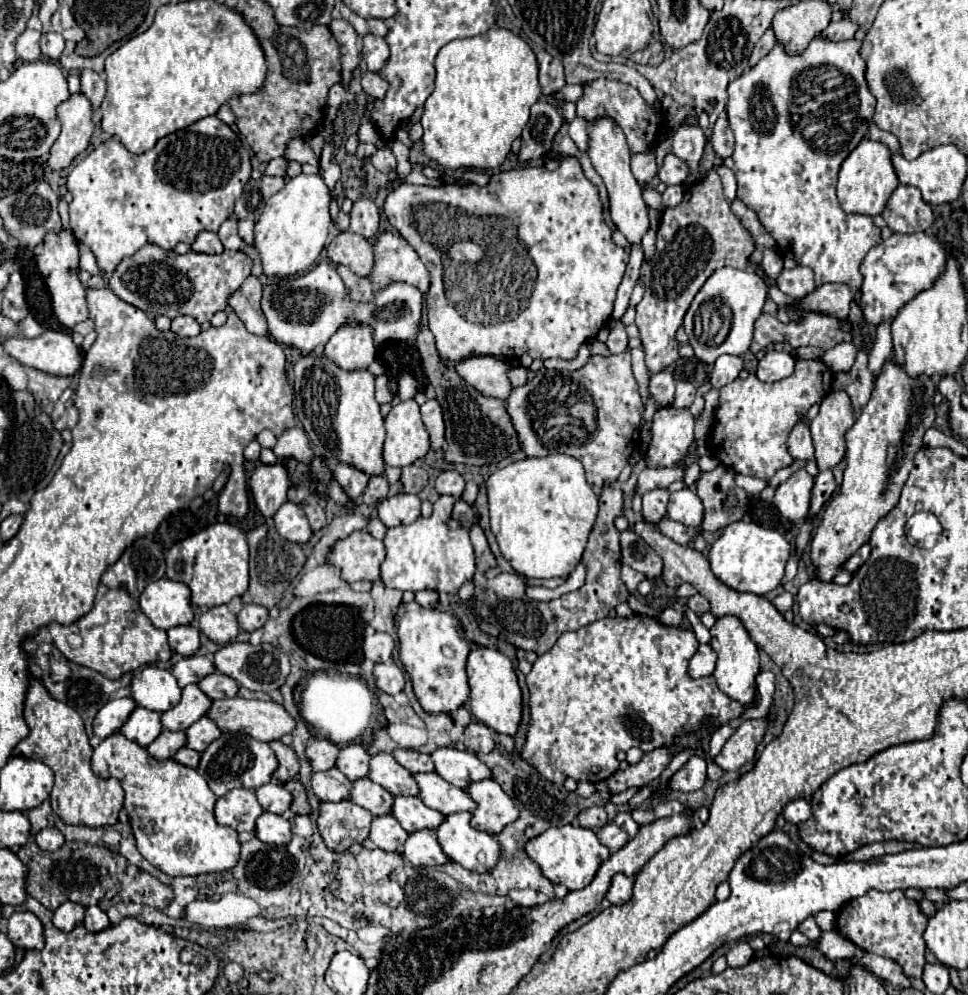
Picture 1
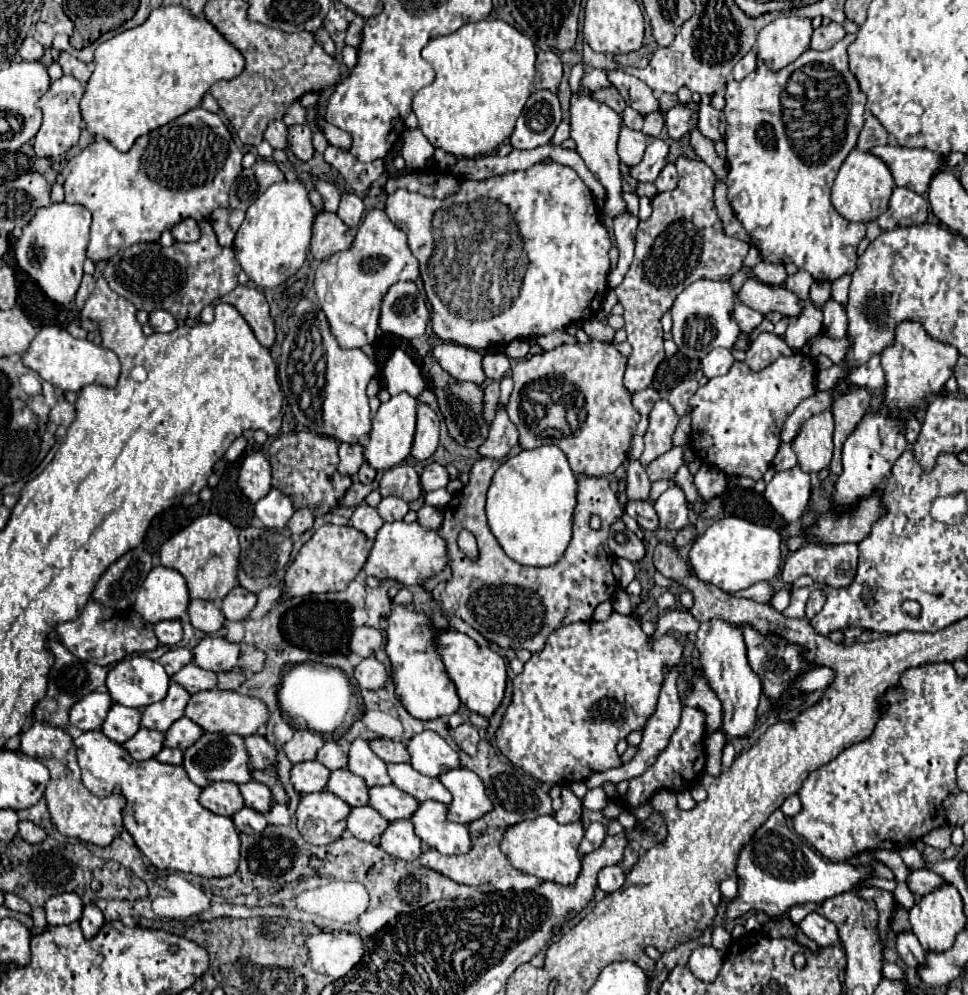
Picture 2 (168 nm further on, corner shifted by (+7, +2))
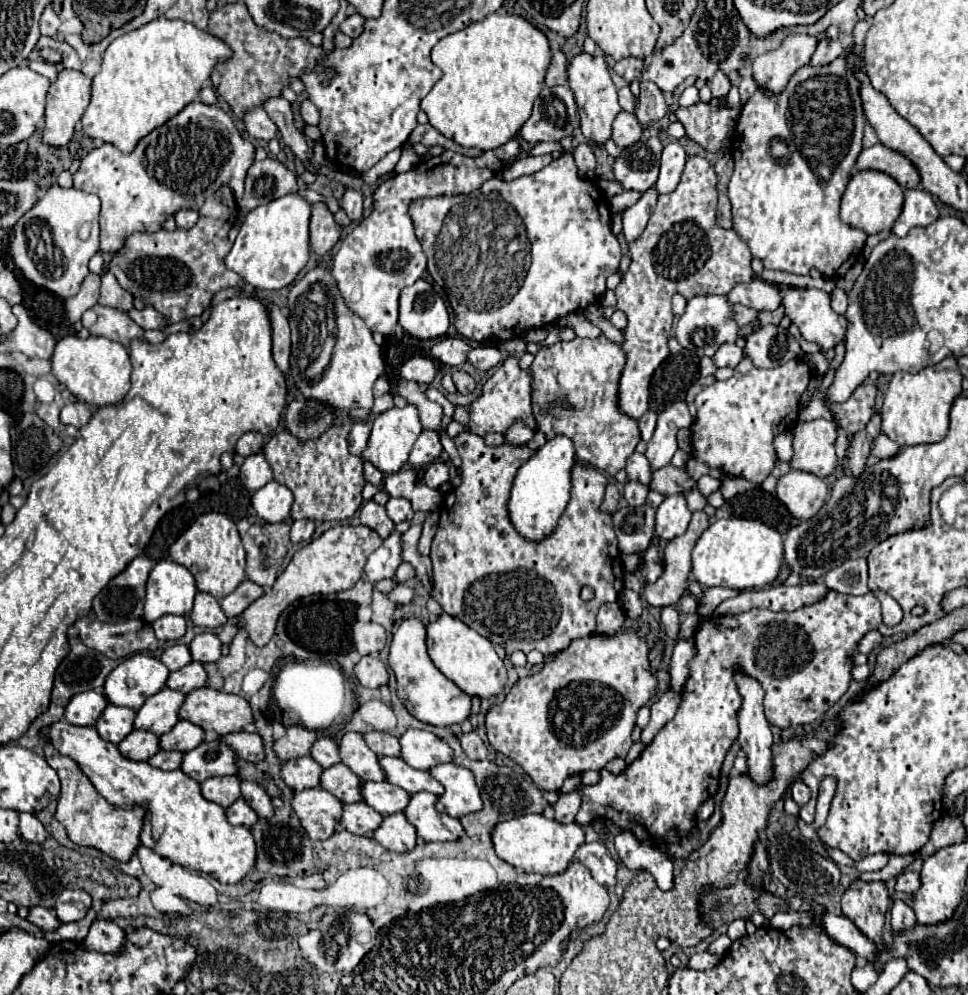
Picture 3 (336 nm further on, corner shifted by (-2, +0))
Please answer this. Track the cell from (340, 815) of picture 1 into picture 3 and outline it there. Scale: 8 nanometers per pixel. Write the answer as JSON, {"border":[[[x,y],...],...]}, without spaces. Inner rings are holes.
{"border":[[[310,788],[294,794],[292,808],[310,840],[326,840],[336,832],[342,818],[342,802],[328,790]]]}

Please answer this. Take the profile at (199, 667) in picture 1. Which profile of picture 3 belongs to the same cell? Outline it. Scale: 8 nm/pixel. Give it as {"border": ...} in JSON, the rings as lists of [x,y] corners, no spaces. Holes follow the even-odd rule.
{"border":[[[174,644],[170,646],[164,654],[162,654],[162,662],[166,664],[168,670],[180,670],[182,666],[188,666],[192,662],[192,656],[190,656],[190,650],[188,646],[184,644]]]}

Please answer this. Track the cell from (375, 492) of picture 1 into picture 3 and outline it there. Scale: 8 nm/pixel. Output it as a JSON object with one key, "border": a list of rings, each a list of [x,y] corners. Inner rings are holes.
{"border":[[[364,462],[364,478],[366,482],[374,484],[374,486],[382,486],[382,480],[384,480],[384,474],[370,462]]]}

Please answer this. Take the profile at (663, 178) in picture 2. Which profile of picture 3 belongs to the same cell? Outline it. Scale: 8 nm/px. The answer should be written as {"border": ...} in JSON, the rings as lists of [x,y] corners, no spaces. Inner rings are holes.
{"border":[[[670,142],[664,146],[662,152],[662,160],[660,160],[660,176],[656,182],[656,190],[658,194],[668,194],[674,192],[680,178],[682,178],[682,170],[686,164],[686,152],[678,142]]]}

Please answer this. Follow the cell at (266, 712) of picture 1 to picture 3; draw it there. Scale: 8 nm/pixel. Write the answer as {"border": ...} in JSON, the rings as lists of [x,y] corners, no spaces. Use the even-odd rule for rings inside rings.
{"border":[[[200,688],[186,694],[180,718],[204,728],[206,732],[212,730],[218,736],[242,732],[246,724],[254,722],[246,698],[218,692],[214,688]]]}

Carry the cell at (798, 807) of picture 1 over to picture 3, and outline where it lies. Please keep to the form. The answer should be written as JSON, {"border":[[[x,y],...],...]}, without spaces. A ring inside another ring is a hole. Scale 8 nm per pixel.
{"border":[[[794,782],[790,788],[790,794],[798,806],[804,806],[810,800],[810,788],[804,782]]]}

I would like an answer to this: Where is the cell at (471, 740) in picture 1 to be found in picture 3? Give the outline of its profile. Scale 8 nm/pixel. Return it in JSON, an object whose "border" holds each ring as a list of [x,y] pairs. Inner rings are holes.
{"border":[[[474,730],[468,732],[468,734],[462,734],[460,744],[462,744],[462,748],[464,748],[464,752],[466,752],[466,756],[470,760],[484,760],[484,758],[488,758],[486,746],[484,746],[484,742],[480,740],[480,736]]]}

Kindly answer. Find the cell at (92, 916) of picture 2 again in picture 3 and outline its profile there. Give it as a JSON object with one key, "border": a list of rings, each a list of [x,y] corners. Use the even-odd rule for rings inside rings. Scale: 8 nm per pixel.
{"border":[[[96,918],[90,926],[88,936],[84,938],[82,946],[86,950],[94,950],[94,952],[118,952],[124,944],[124,930],[112,922],[112,920],[100,920]]]}

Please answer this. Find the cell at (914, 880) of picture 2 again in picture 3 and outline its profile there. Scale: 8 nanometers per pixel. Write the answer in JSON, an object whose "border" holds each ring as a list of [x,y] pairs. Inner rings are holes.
{"border":[[[902,872],[898,878],[896,878],[896,890],[898,892],[904,892],[904,894],[916,894],[918,892],[918,886],[922,886],[920,882],[920,872]]]}

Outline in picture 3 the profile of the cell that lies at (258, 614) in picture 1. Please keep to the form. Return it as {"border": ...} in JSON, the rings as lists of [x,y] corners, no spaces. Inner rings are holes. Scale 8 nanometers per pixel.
{"border":[[[244,580],[232,594],[228,594],[222,602],[220,602],[220,606],[222,606],[222,610],[224,610],[224,614],[228,616],[228,618],[238,618],[254,600],[258,600],[260,596],[264,594],[264,590],[258,586],[258,584],[254,584],[254,582],[250,582],[250,580]]]}

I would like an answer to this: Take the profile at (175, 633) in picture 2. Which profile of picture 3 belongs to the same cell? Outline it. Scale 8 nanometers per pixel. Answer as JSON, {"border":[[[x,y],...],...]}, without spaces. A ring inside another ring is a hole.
{"border":[[[162,616],[158,618],[154,624],[154,632],[158,636],[160,642],[166,642],[166,640],[178,640],[186,634],[186,620],[184,616]]]}

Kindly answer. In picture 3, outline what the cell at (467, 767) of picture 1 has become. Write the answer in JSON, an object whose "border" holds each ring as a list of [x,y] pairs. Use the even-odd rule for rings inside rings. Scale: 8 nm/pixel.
{"border":[[[406,730],[400,738],[402,758],[418,770],[430,770],[436,764],[446,764],[454,760],[454,750],[450,744],[428,730]]]}

